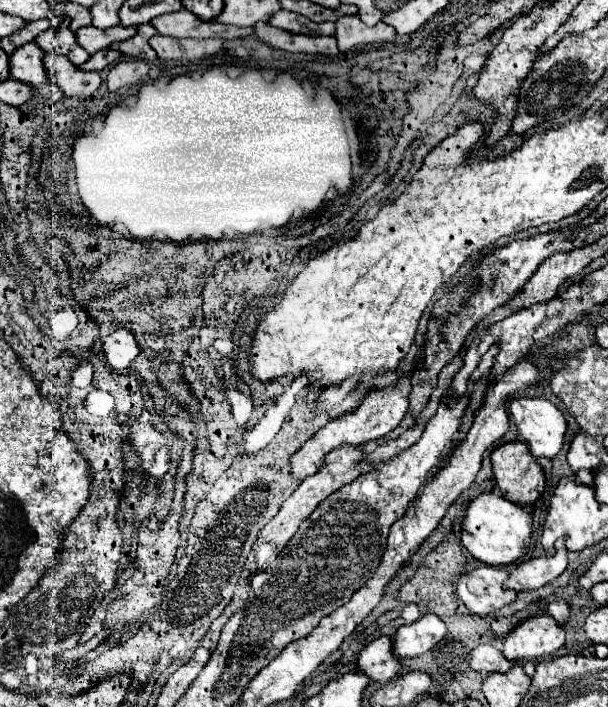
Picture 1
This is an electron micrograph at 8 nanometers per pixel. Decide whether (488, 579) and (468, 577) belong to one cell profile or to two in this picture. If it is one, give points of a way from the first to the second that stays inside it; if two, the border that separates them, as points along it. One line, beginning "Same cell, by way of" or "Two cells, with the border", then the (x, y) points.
Same cell, by way of (482, 573)

